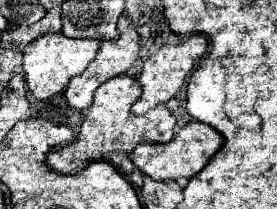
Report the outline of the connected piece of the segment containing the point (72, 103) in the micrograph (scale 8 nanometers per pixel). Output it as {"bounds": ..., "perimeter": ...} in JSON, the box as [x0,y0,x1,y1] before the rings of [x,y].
{"bounds":[65,16,139,112],"perimeter":[[[121,16],[121,18],[119,18],[119,38],[117,38],[115,42],[101,42],[101,48],[99,48],[97,58],[87,66],[87,70],[85,70],[81,76],[77,76],[77,78],[73,78],[73,80],[69,82],[69,86],[67,86],[67,90],[65,90],[65,98],[67,98],[69,108],[79,110],[79,112],[85,110],[85,108],[89,108],[91,102],[93,102],[95,90],[97,90],[103,82],[107,82],[107,80],[119,76],[119,74],[127,72],[127,70],[131,68],[131,64],[137,60],[137,56],[139,56],[139,36],[137,36],[133,24],[131,24],[125,16]]]}

